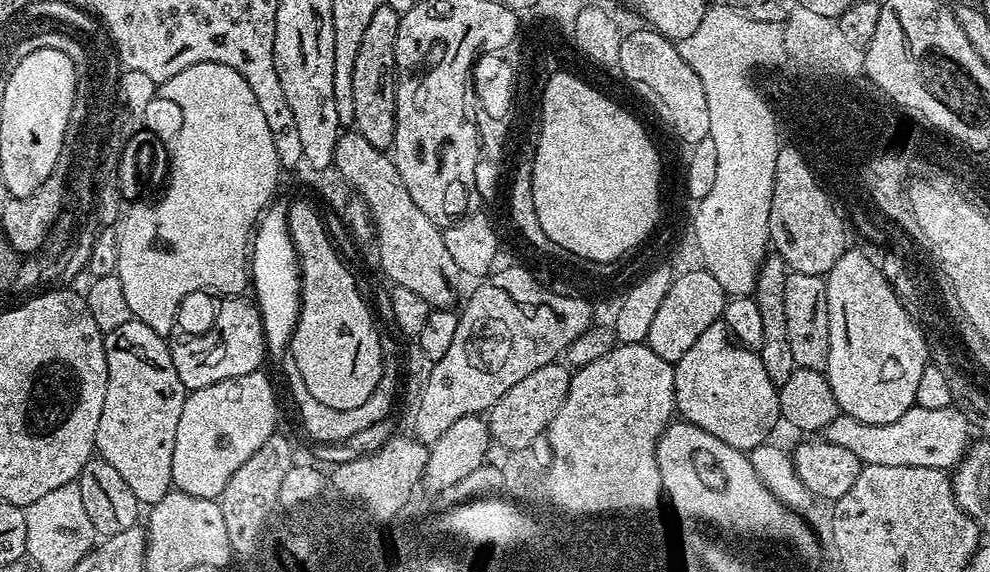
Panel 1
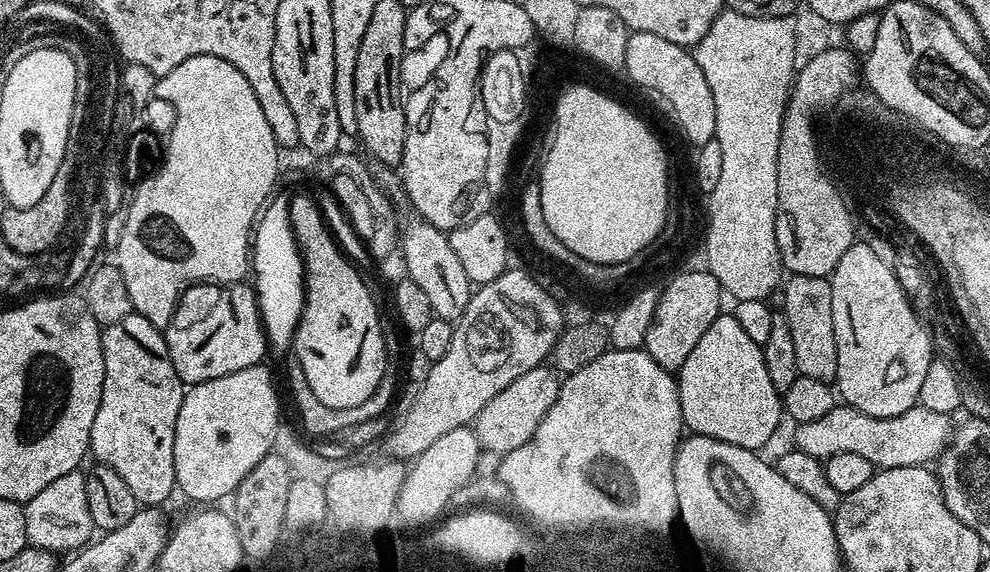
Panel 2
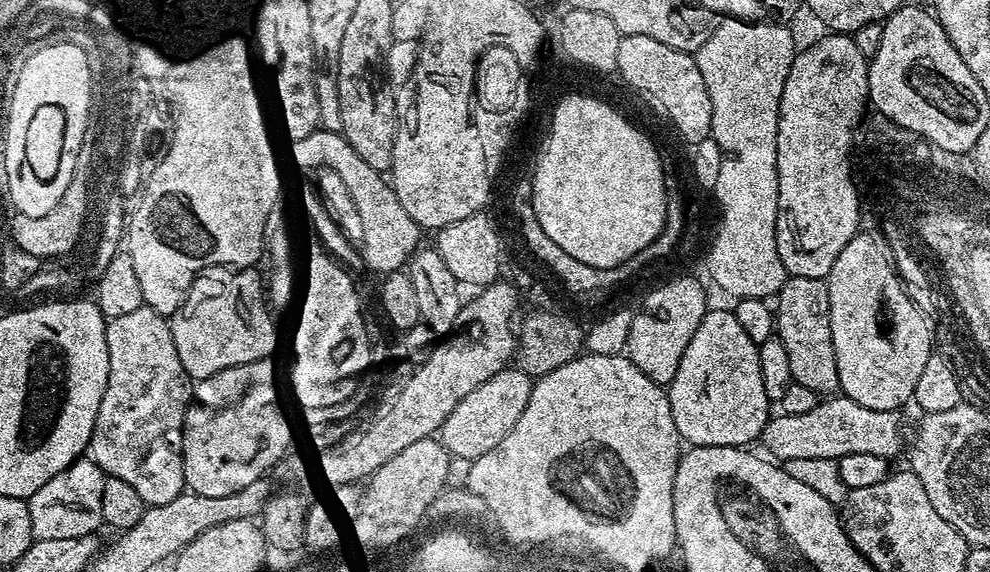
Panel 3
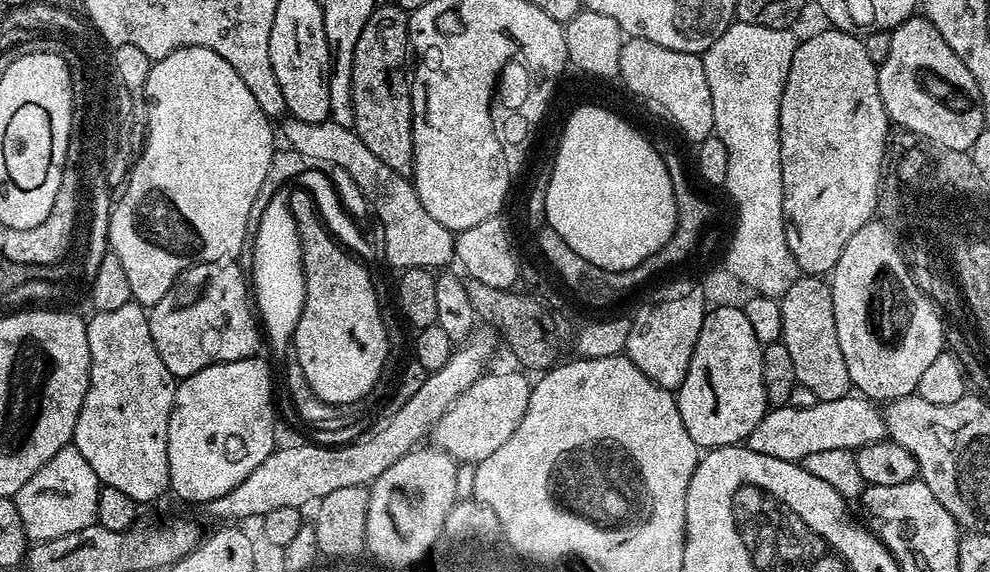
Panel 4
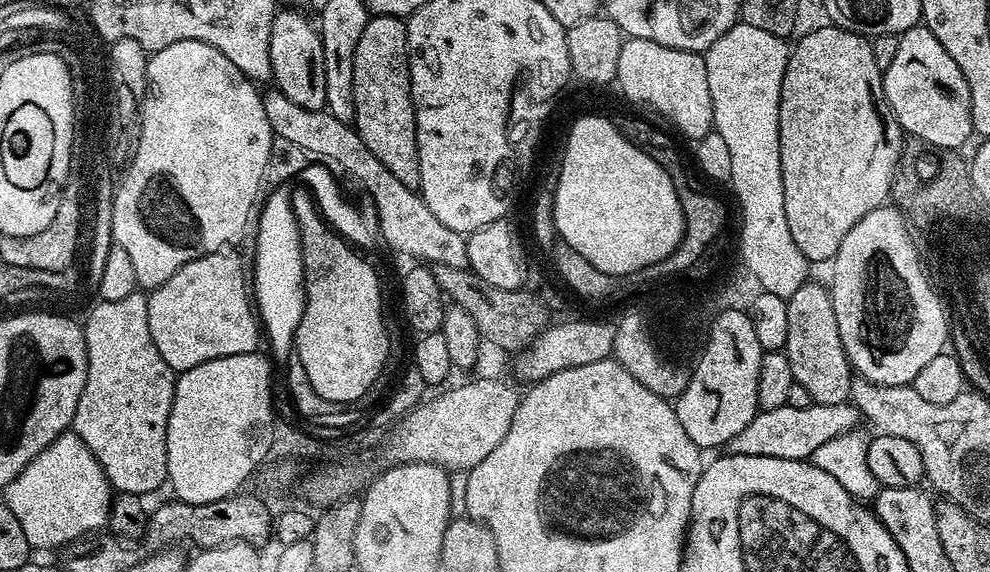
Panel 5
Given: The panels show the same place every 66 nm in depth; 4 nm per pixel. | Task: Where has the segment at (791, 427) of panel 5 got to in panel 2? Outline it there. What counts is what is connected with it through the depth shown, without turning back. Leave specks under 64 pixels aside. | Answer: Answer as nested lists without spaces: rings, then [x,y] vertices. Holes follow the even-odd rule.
[[[837,404],[828,414],[795,427],[795,447],[819,460],[837,457],[842,453],[858,454],[876,468],[901,468],[904,465],[928,464],[944,446],[946,416],[943,412],[927,410],[919,404],[912,405],[902,414],[890,419],[864,415],[856,408]]]

